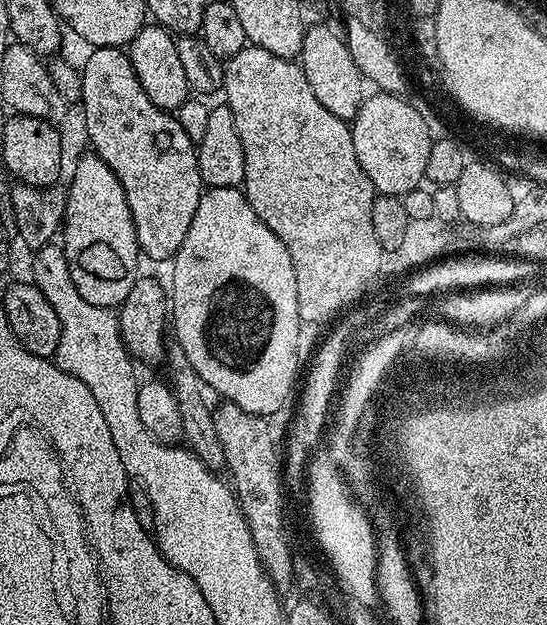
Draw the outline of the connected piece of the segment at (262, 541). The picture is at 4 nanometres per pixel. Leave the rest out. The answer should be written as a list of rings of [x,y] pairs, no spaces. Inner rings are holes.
[[[222,401],[216,407],[213,419],[215,432],[219,432],[219,444],[223,444],[225,470],[233,477],[231,489],[241,506],[241,517],[247,520],[247,526],[251,528],[251,536],[257,545],[261,563],[269,573],[269,579],[272,582],[281,582],[281,586],[285,586],[285,582],[289,582],[289,558],[285,558],[285,542],[281,542],[281,525],[287,518],[285,514],[287,494],[283,489],[283,450],[279,445],[279,438],[273,435],[273,430],[269,427],[270,419],[266,415],[243,412],[243,408],[239,408],[234,402]]]

